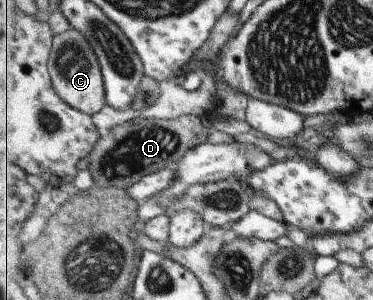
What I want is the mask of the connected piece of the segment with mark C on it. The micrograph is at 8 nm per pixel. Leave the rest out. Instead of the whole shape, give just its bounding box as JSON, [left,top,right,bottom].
[49,28,108,116]

